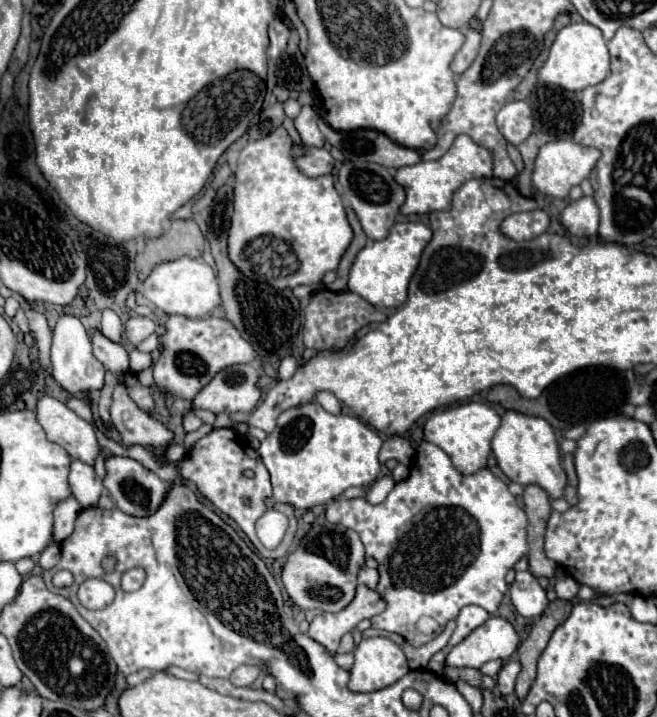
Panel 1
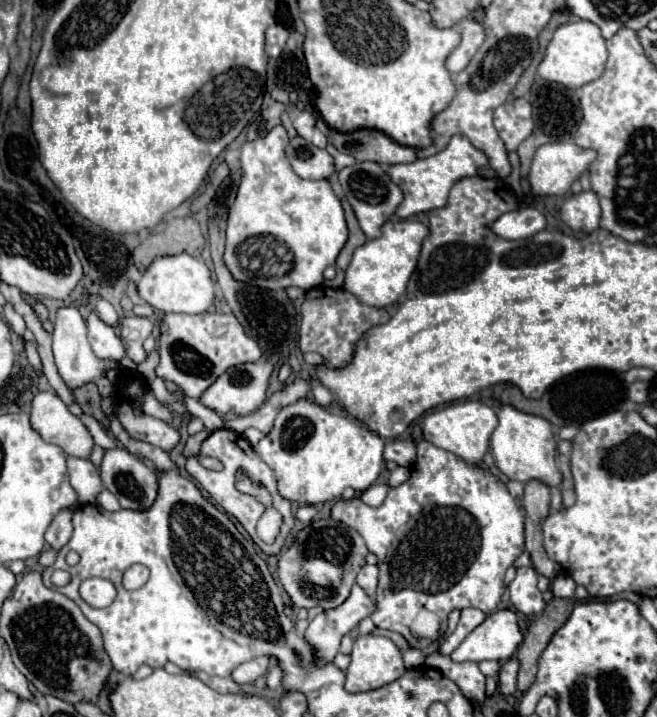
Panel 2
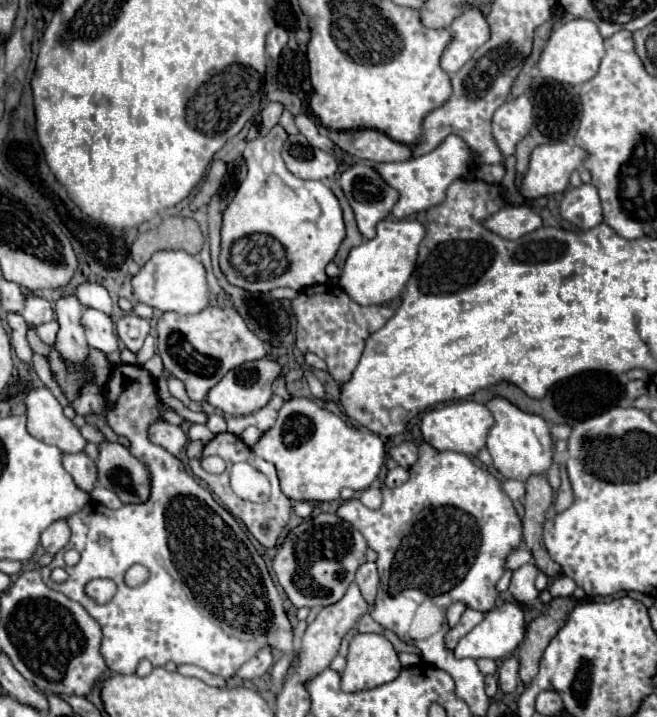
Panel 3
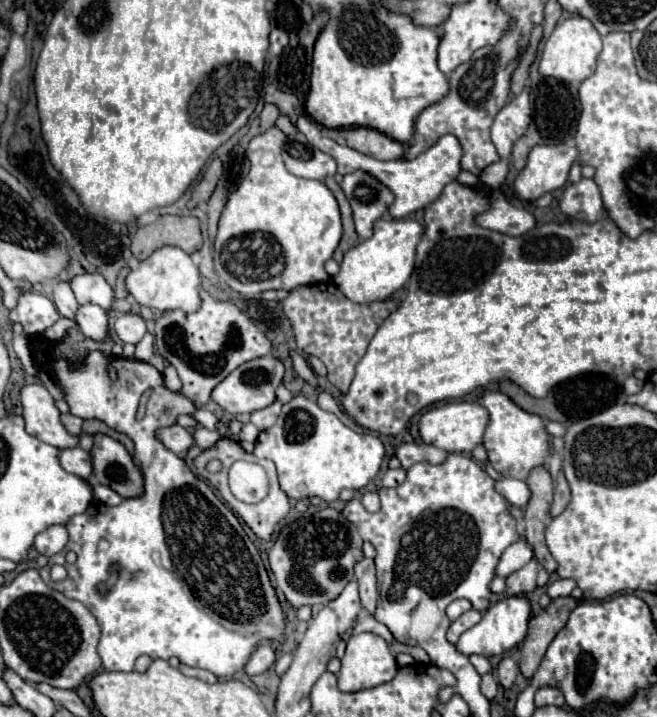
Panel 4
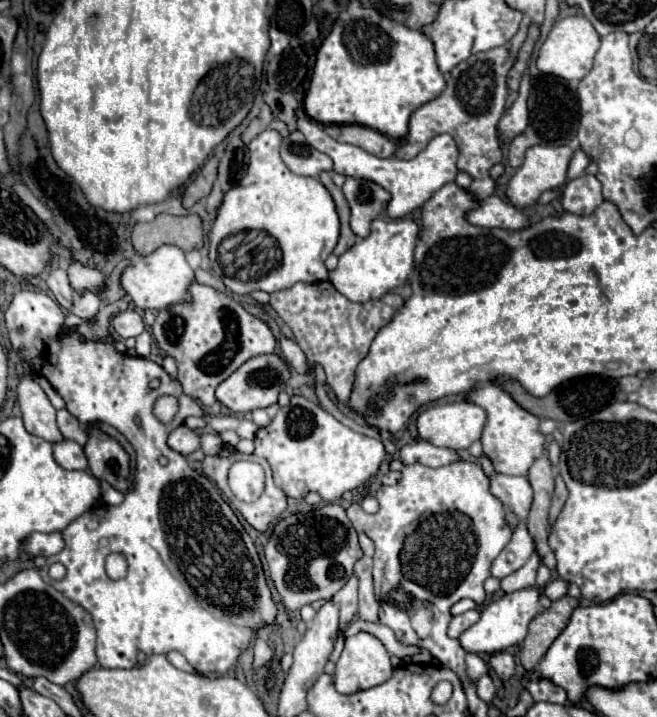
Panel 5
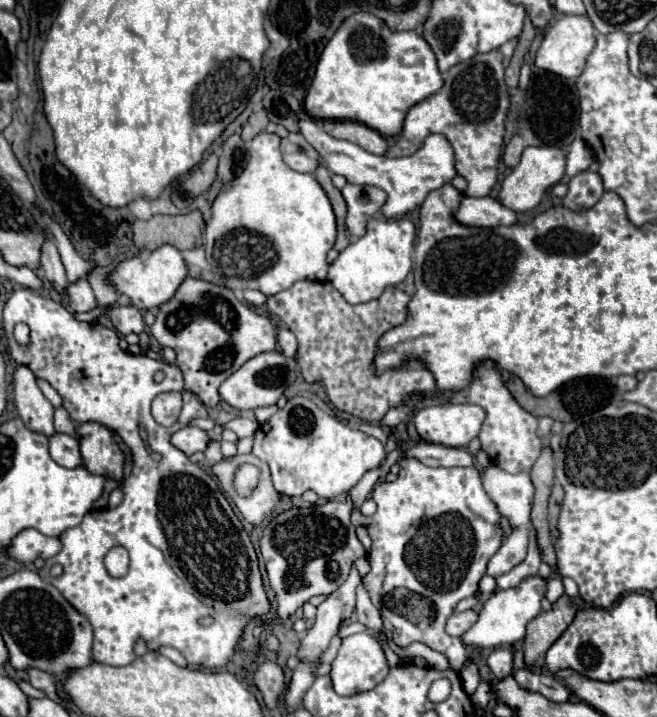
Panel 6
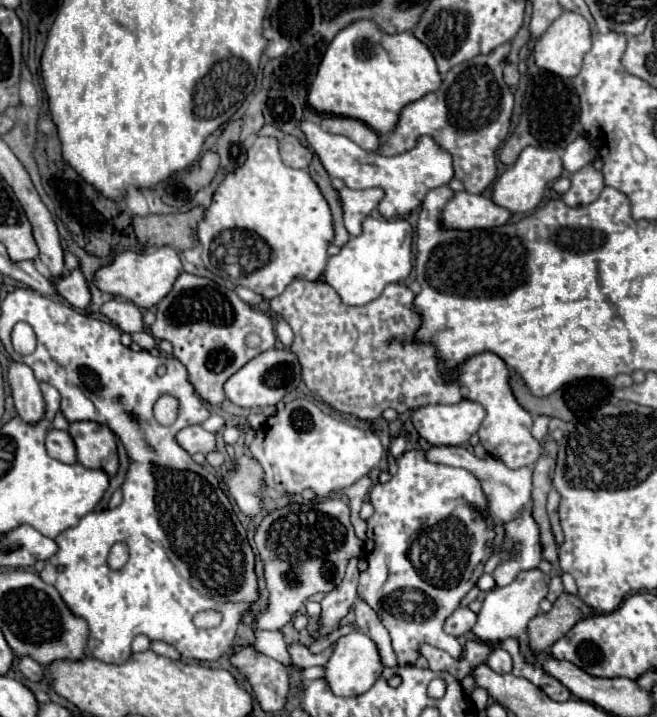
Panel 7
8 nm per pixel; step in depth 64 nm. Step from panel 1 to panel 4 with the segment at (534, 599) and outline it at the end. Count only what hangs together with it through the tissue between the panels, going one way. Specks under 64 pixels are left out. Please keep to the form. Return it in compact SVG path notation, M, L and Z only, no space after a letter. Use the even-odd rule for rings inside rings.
M532 558L532 564L526 564L518 572L512 572L506 578L506 594L508 596L524 596L536 590L536 574L538 574L538 562Z

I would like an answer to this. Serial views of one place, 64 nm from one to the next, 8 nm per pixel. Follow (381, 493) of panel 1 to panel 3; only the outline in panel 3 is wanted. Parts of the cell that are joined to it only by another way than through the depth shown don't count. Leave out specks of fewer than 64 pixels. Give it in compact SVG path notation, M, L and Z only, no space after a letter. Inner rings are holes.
M366 488L366 490L362 492L360 500L362 500L362 504L364 504L364 506L368 506L368 508L372 508L372 510L380 508L380 504L382 504L380 488Z

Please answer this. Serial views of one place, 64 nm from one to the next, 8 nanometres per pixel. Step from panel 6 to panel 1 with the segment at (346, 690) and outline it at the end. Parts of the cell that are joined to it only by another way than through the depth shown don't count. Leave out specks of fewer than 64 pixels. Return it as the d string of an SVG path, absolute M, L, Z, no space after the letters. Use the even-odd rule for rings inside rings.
M362 638L354 648L348 688L352 692L374 692L394 684L408 670L402 648L390 638Z

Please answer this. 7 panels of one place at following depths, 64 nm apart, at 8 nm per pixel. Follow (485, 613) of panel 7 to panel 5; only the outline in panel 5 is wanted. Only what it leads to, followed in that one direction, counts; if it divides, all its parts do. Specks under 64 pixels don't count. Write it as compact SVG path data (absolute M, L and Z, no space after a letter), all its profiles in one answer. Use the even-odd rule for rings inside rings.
M528 586L510 594L502 594L498 600L486 604L480 612L480 620L468 628L458 640L466 652L494 654L502 652L514 644L520 644L526 638L530 620L540 612L540 586Z

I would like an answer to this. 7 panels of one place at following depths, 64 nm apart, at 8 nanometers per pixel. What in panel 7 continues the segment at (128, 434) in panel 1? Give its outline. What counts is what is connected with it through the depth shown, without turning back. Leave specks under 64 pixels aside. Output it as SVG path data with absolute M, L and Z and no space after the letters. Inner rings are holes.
M188 426L176 434L178 444L188 452L188 454L208 454L216 450L216 436L212 432L206 432L202 426Z

